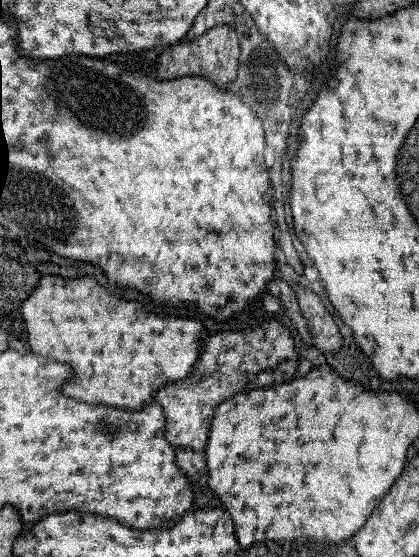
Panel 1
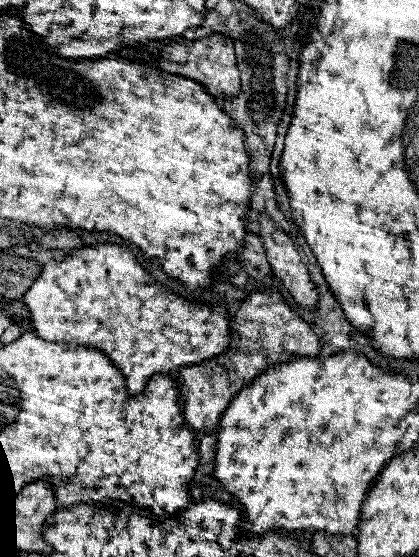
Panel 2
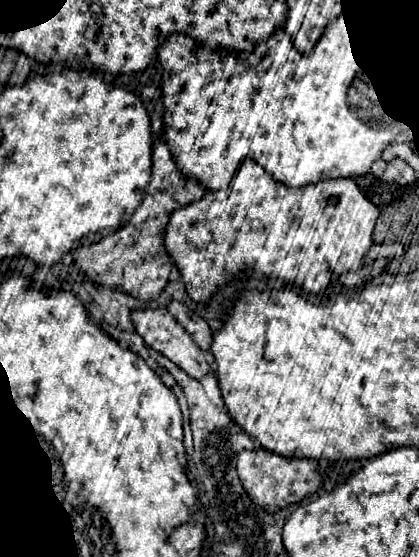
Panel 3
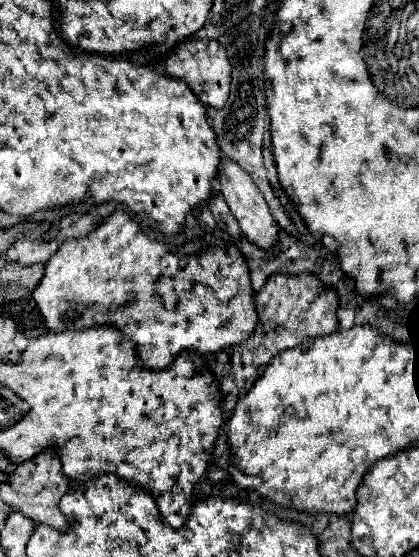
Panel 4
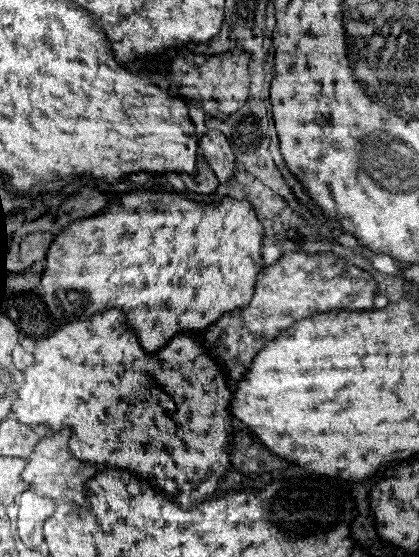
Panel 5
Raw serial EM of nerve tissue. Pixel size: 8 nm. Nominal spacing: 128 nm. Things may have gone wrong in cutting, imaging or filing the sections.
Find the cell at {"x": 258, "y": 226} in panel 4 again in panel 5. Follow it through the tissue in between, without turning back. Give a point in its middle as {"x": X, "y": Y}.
{"x": 219, "y": 153}

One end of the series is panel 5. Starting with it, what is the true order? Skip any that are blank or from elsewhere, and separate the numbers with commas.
5, 4, 3, 2, 1

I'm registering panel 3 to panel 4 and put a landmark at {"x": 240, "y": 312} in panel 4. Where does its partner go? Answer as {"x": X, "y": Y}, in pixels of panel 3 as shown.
{"x": 178, "y": 256}

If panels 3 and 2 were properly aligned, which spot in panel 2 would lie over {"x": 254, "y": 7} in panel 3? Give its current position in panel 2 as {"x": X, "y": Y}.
{"x": 86, "y": 524}

